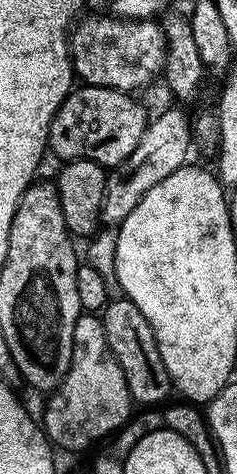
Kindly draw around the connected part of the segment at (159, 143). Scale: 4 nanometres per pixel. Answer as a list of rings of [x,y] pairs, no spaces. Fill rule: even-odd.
[[[165,109],[157,118],[150,120],[143,131],[143,139],[139,139],[139,147],[123,159],[123,163],[112,166],[105,178],[105,194],[101,208],[101,220],[106,226],[119,227],[139,207],[139,199],[155,187],[155,183],[163,183],[167,175],[179,171],[181,166],[190,160],[189,144],[194,144],[195,134],[188,117],[181,109]]]

